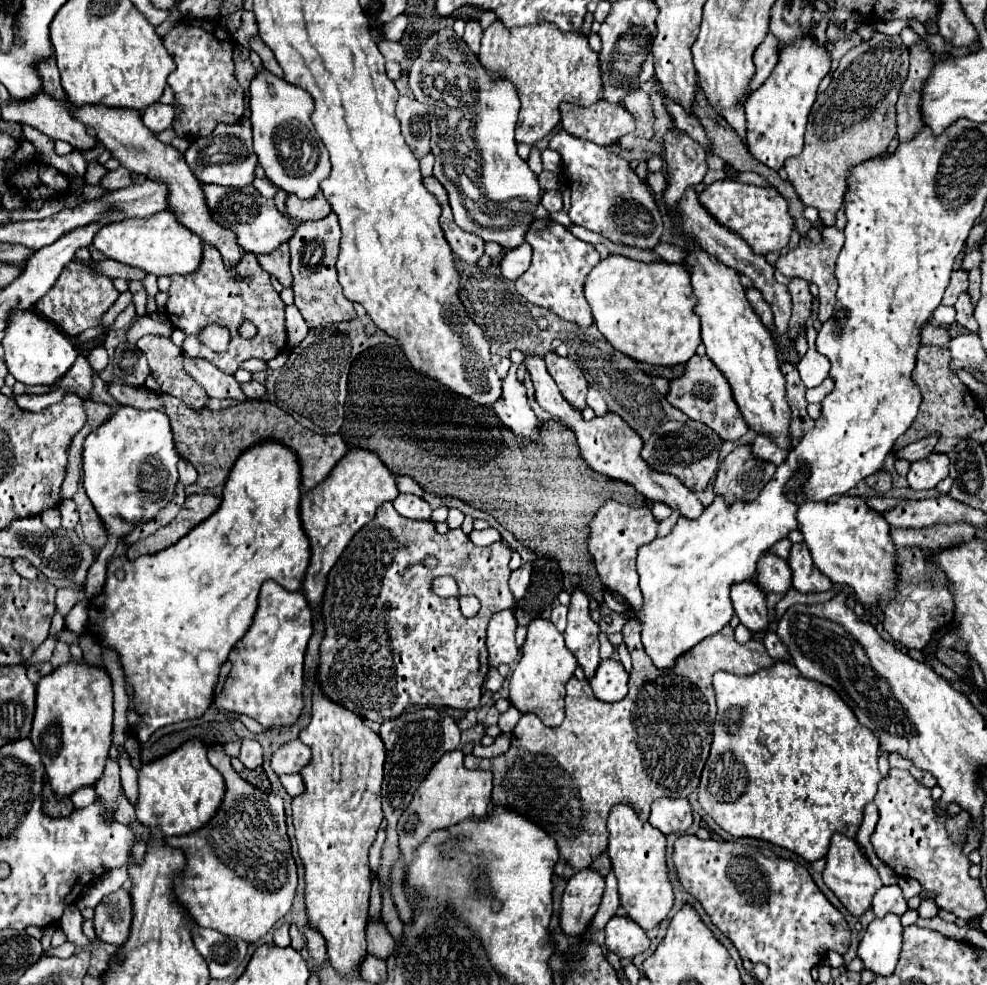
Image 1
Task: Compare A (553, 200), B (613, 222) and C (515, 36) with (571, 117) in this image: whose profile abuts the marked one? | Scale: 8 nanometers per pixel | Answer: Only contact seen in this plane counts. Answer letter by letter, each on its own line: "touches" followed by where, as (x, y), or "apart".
A: apart
B: touches (583, 138)
C: touches (574, 104)

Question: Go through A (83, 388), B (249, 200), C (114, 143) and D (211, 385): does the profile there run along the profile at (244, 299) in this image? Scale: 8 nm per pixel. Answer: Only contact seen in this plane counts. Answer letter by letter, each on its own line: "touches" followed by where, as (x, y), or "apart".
A: apart
B: touches (250, 252)
C: touches (222, 255)
D: touches (210, 362)

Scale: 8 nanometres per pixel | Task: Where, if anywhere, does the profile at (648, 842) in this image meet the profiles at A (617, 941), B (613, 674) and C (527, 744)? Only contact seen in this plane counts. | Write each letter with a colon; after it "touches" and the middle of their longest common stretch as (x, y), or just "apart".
A: touches (636, 923)
B: apart
C: touches (608, 817)

